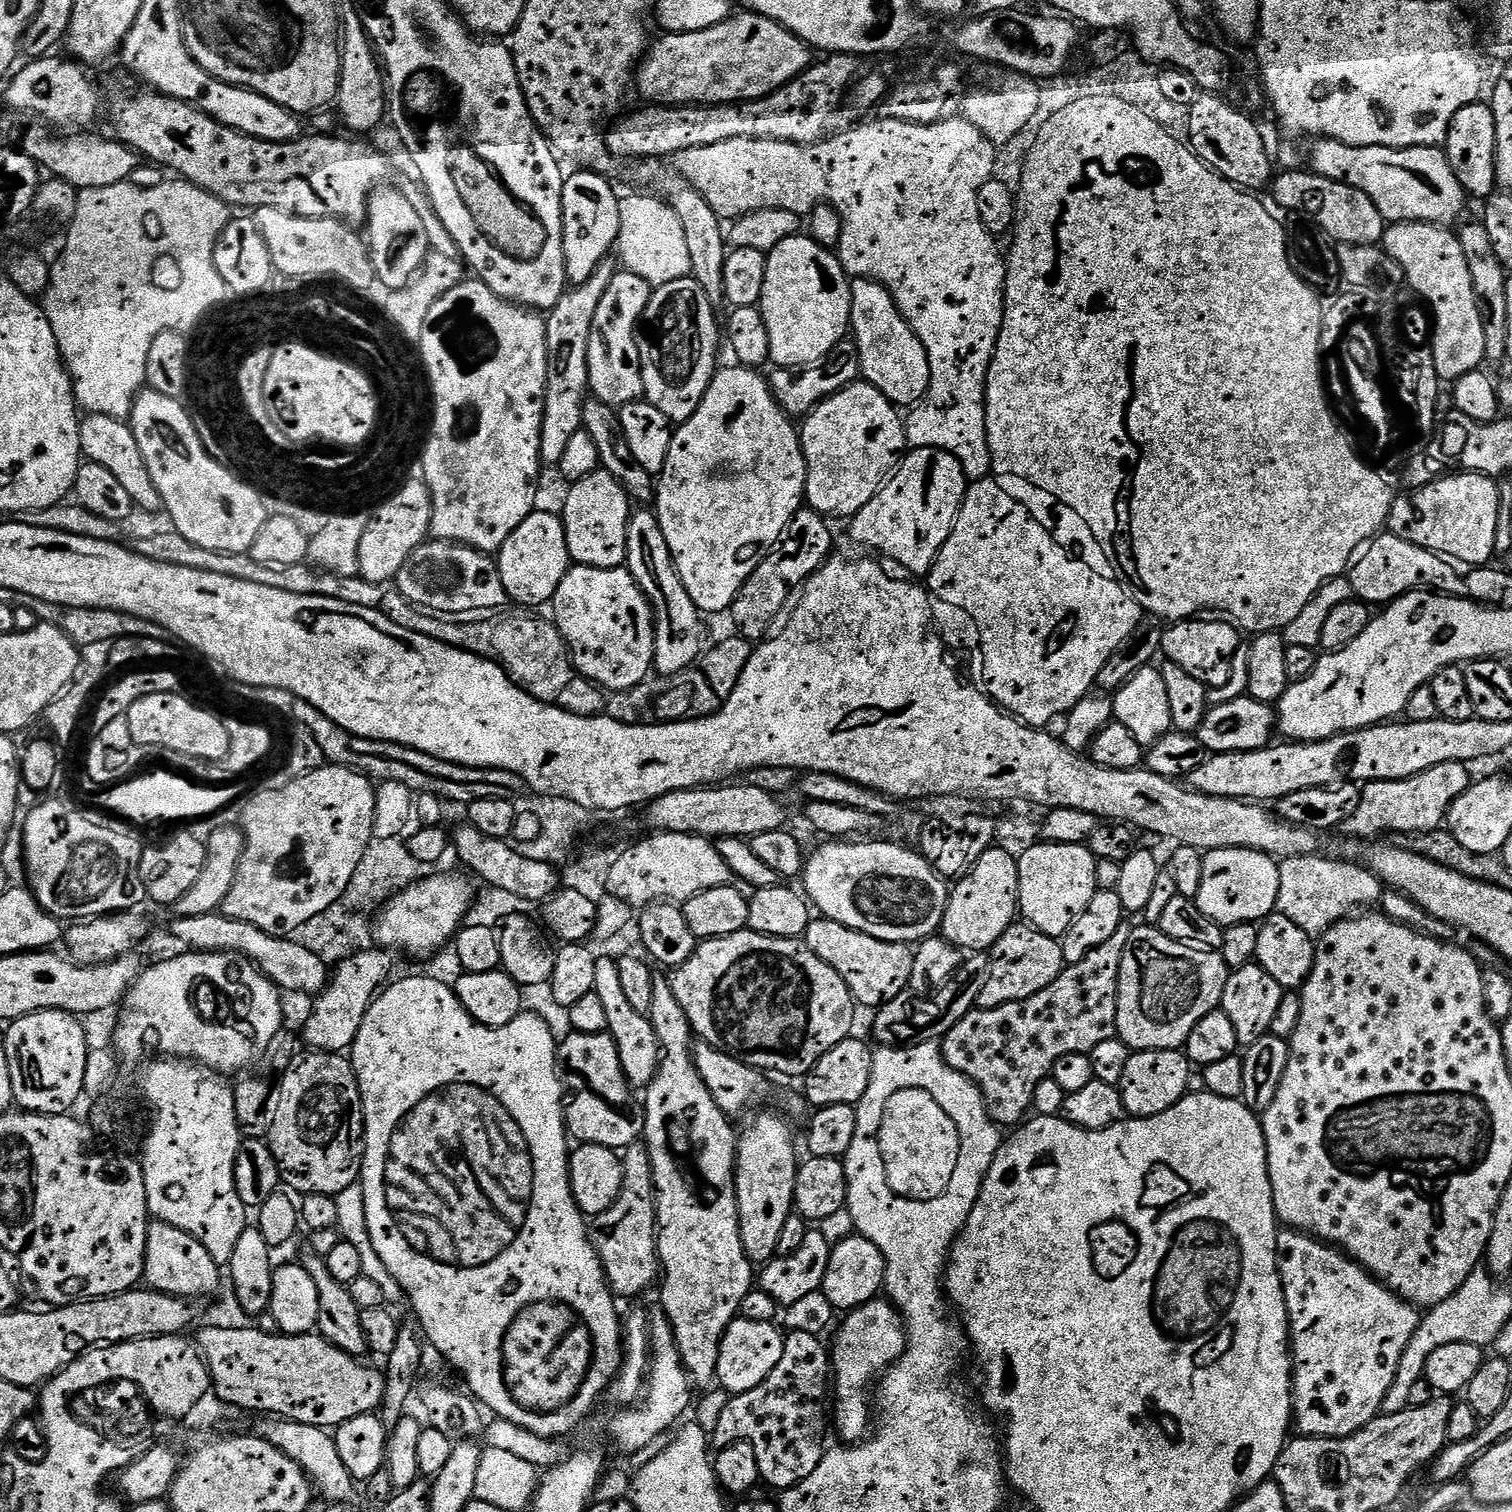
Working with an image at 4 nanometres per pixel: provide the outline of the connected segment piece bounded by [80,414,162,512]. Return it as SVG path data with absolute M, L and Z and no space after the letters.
M85 415L80 421L80 446L83 455L91 463L106 466L106 470L110 470L118 478L118 482L122 482L122 486L126 486L126 490L130 493L132 503L137 509L145 508L148 512L161 511L162 501L160 499L160 492L156 488L156 483L152 477L152 470L149 468L148 463L144 461L142 450L134 438L131 427L125 421L116 420L113 416Z

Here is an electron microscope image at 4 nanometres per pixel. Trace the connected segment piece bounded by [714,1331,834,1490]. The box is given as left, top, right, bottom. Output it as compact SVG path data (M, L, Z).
M789 1331L784 1342L784 1353L778 1362L778 1366L774 1369L768 1377L758 1386L754 1386L754 1390L749 1392L742 1392L731 1397L732 1400L720 1412L720 1421L716 1424L716 1432L714 1428L714 1440L717 1445L723 1446L726 1444L733 1444L735 1440L750 1440L753 1444L758 1446L758 1451L762 1457L762 1476L765 1481L768 1480L776 1487L776 1490L783 1490L792 1488L798 1482L802 1482L806 1478L810 1478L816 1470L818 1470L818 1462L824 1460L826 1445L828 1440L828 1428L830 1432L830 1381L833 1379L834 1373L832 1370L832 1358L829 1349L824 1348L823 1339L814 1333L802 1333L796 1331Z

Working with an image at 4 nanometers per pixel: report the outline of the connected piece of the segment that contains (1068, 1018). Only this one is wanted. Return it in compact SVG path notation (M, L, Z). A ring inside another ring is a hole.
M1120 927L1114 938L1110 938L1110 942L1086 954L1082 962L1067 965L1064 972L1058 978L1054 978L1050 986L1046 986L1046 990L1038 990L1038 994L1030 998L1006 1002L1002 1006L993 1008L977 1006L944 1035L942 1053L945 1061L979 1085L997 1125L1019 1125L1033 1111L1035 1091L1044 1079L1051 1077L1052 1067L1058 1062L1058 1058L1075 1052L1090 1054L1094 1046L1098 1046L1098 1042L1117 1039L1118 974L1122 966L1122 954L1130 942L1131 933L1131 927Z

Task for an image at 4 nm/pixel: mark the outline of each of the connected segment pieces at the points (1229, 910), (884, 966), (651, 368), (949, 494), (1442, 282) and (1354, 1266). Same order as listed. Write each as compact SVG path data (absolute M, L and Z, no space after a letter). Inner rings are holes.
M1214 848L1204 852L1202 886L1194 898L1206 918L1214 918L1221 926L1250 924L1263 921L1277 911L1276 903L1280 893L1280 866L1273 857L1258 848Z
M823 918L813 919L806 933L806 942L827 964L838 970L853 997L863 1007L865 1004L871 1010L879 1009L880 1005L902 994L911 985L916 953L907 944L879 940L865 932L848 928L842 922Z
M695 278L675 280L669 284L659 285L652 293L652 300L644 312L644 320L652 323L652 345L642 352L644 370L644 394L649 404L658 406L662 414L673 422L690 419L694 410L702 402L713 376L718 371L716 351L722 348L722 328L716 325L714 301L708 296L706 289Z
M912 448L901 459L880 493L866 502L857 516L851 517L852 536L858 543L869 544L870 547L885 552L890 559L897 560L902 567L909 568L913 577L927 577L936 567L936 559L946 538L950 538L969 487L970 481L957 456L944 452L941 448Z
M1403 220L1400 224L1388 224L1385 227L1382 248L1404 268L1407 287L1421 301L1428 300L1433 314L1436 315L1436 333L1433 334L1430 345L1436 375L1441 381L1455 382L1466 374L1477 371L1486 360L1486 330L1480 313L1480 300L1476 297L1474 282L1470 278L1470 266L1466 264L1466 254L1462 252L1459 235L1451 227L1443 224Z
M1284 1230L1276 1238L1276 1261L1280 1267L1280 1281L1284 1287L1284 1297L1288 1303L1288 1323L1290 1325L1290 1347L1292 1350L1292 1394L1294 1399L1294 1428L1301 1437L1324 1437L1326 1439L1338 1439L1340 1436L1348 1436L1362 1430L1376 1416L1381 1415L1384 1407L1384 1399L1394 1386L1394 1378L1398 1374L1398 1366L1402 1362L1402 1354L1414 1338L1414 1330L1418 1330L1422 1319L1422 1312L1417 1305L1409 1304L1402 1299L1397 1292L1390 1291L1385 1284L1381 1284L1367 1268L1363 1268L1357 1260L1353 1260L1346 1252L1323 1241L1309 1236L1307 1232L1299 1230Z

